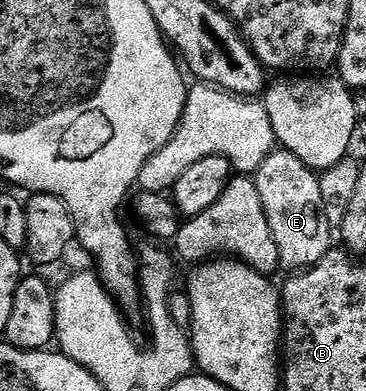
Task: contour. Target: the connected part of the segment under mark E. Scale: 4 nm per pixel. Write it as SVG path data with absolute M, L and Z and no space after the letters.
M273 149L269 155L264 158L262 165L254 173L254 182L258 189L258 197L262 197L262 209L266 209L266 221L270 221L270 233L274 237L274 245L278 245L278 261L281 268L285 272L295 273L301 269L307 269L318 265L318 261L322 261L322 257L327 251L333 250L334 243L332 243L332 235L334 239L334 228L330 225L328 220L328 212L324 206L324 198L322 197L322 189L320 188L320 175L312 171L302 161L298 161L298 157L294 157L294 153L283 149Z

